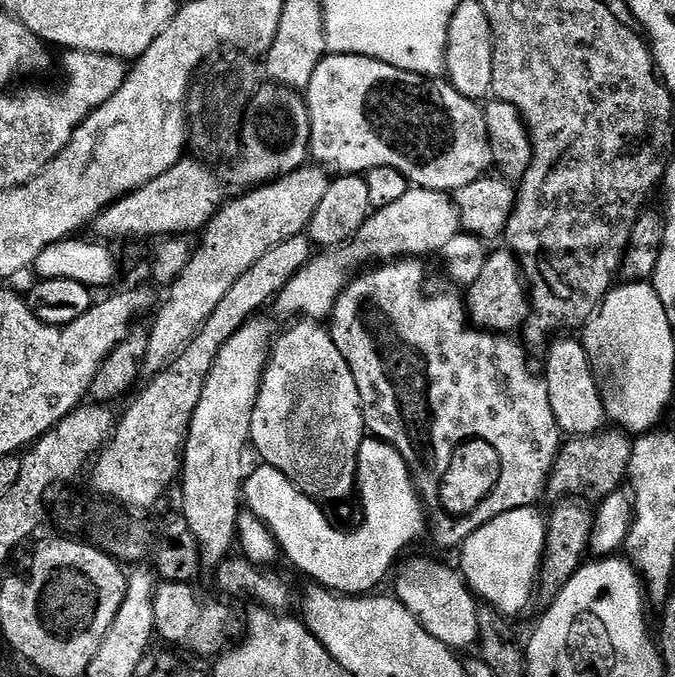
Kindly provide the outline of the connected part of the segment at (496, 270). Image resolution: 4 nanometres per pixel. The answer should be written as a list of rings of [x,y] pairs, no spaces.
[[[500,246],[497,252],[489,251],[482,266],[482,274],[478,274],[478,278],[467,285],[466,292],[466,307],[471,323],[485,332],[512,334],[528,320],[530,292],[522,275],[520,261],[507,247]]]

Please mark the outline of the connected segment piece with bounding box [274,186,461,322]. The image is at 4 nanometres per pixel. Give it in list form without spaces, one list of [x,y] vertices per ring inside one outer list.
[[[409,187],[407,194],[398,202],[375,209],[347,244],[313,255],[308,265],[298,270],[298,274],[294,274],[292,281],[280,291],[274,308],[284,316],[296,316],[292,318],[327,321],[349,280],[365,266],[373,262],[391,262],[397,258],[424,258],[427,252],[439,253],[446,242],[454,239],[460,231],[460,217],[456,215],[456,205],[449,193]]]

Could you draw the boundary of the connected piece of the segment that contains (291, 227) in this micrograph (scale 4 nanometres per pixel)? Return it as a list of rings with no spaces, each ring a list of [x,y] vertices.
[[[305,166],[272,181],[271,184],[262,184],[259,188],[245,191],[237,195],[240,196],[237,200],[232,198],[225,203],[210,223],[202,229],[202,235],[199,237],[200,245],[197,248],[195,245],[194,251],[189,255],[186,270],[182,270],[182,274],[167,289],[168,297],[164,300],[164,306],[155,311],[156,321],[153,322],[152,328],[147,329],[145,373],[155,374],[162,371],[194,339],[198,330],[206,322],[206,318],[214,314],[218,302],[222,302],[222,297],[229,292],[230,286],[234,286],[234,282],[238,282],[238,278],[242,278],[242,274],[246,274],[246,270],[250,270],[250,266],[254,266],[258,258],[274,250],[274,246],[286,242],[286,238],[307,233],[308,224],[314,218],[314,210],[318,210],[329,183],[329,173],[323,167]]]

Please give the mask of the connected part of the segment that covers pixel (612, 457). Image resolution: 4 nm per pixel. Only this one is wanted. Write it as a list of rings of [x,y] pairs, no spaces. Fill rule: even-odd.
[[[605,430],[595,436],[578,436],[561,447],[548,479],[547,495],[559,502],[565,498],[587,498],[599,502],[625,487],[633,437],[623,430]]]

